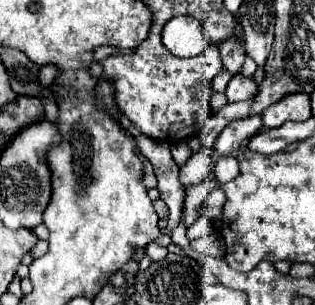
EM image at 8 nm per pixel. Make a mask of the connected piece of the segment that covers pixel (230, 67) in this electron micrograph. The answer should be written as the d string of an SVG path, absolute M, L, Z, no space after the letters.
M235 37L227 39L227 43L221 43L221 59L223 59L223 69L229 73L239 73L245 61L245 49L235 41Z

